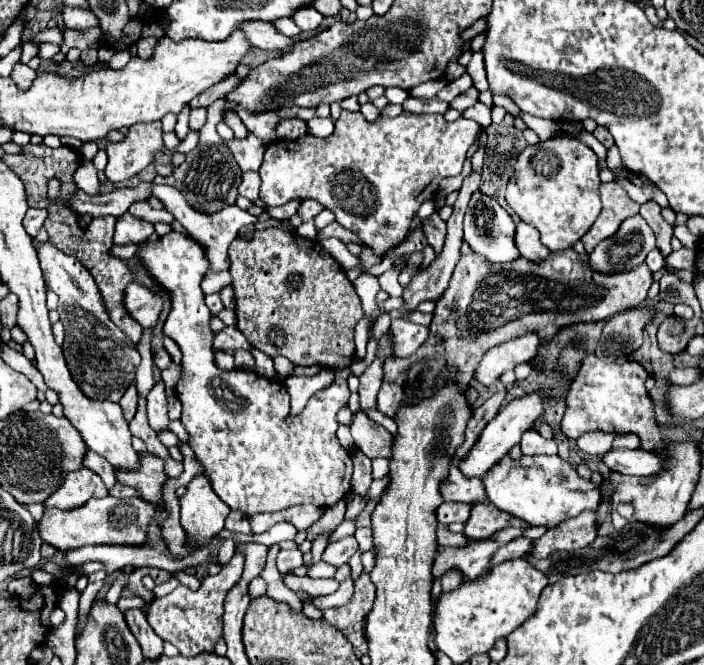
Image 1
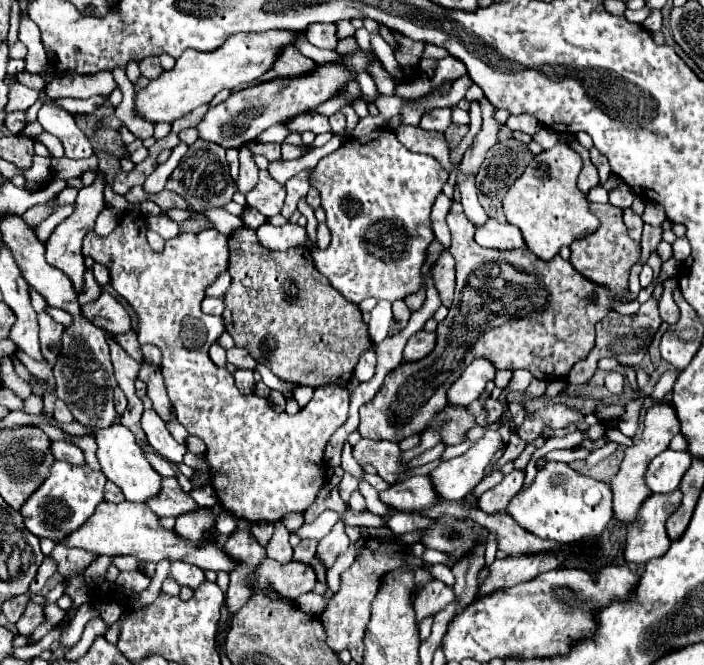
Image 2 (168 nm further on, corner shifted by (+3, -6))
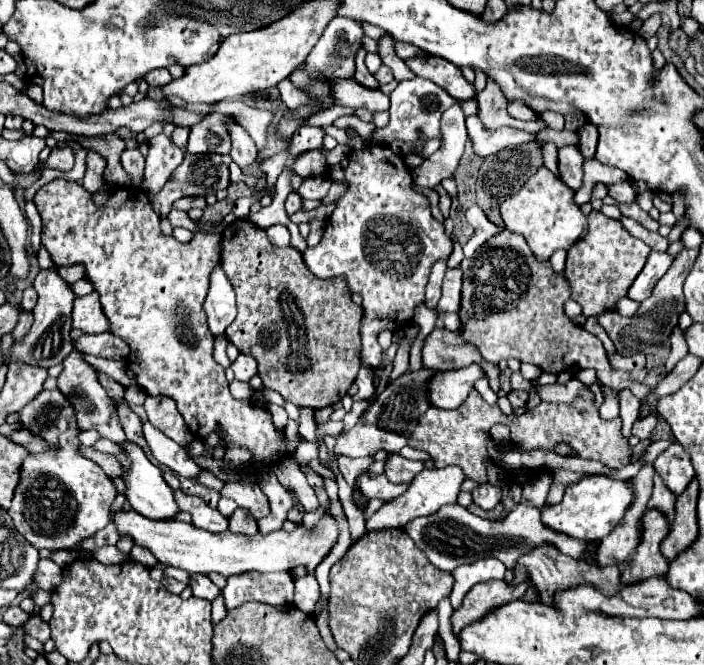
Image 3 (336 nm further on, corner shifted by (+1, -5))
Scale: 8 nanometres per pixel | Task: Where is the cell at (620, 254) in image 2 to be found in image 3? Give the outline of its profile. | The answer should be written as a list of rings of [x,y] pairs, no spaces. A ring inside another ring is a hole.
[[[602,211],[588,215],[588,235],[568,249],[566,275],[572,287],[572,299],[584,309],[584,317],[598,315],[616,305],[618,299],[626,297],[628,287],[642,271],[650,247],[640,239],[632,237],[618,219],[606,217]]]

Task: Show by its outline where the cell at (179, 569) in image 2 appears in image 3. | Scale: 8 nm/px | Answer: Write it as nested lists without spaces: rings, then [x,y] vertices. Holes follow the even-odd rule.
[[[192,575],[190,577],[190,589],[192,589],[194,597],[202,597],[208,601],[212,601],[220,595],[220,589],[206,575]]]

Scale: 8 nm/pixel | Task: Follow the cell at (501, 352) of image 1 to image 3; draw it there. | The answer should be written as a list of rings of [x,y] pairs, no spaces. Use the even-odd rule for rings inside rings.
[[[468,365],[462,369],[452,369],[438,373],[430,381],[430,403],[442,409],[456,409],[474,391],[474,383],[484,377],[480,365]]]

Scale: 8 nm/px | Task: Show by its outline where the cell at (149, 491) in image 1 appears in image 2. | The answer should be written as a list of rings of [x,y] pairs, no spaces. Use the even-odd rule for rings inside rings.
[[[176,478],[170,480],[162,480],[162,492],[158,494],[158,500],[148,500],[146,502],[160,518],[164,516],[182,516],[188,512],[198,510],[200,506],[192,500],[190,494],[184,494],[184,490],[180,488]]]

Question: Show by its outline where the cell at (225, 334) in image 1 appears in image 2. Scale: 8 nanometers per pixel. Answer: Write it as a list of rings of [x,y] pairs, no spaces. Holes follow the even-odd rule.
[[[244,348],[228,350],[228,362],[240,370],[256,370],[256,364],[258,364],[256,360],[252,360],[252,356]]]

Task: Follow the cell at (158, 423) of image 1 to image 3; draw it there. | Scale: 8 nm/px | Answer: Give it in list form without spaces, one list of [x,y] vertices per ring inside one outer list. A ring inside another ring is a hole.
[[[150,421],[144,423],[144,437],[156,461],[172,469],[176,475],[194,479],[200,473],[200,467],[192,461],[192,457],[176,441],[172,441],[160,429],[156,429]]]

